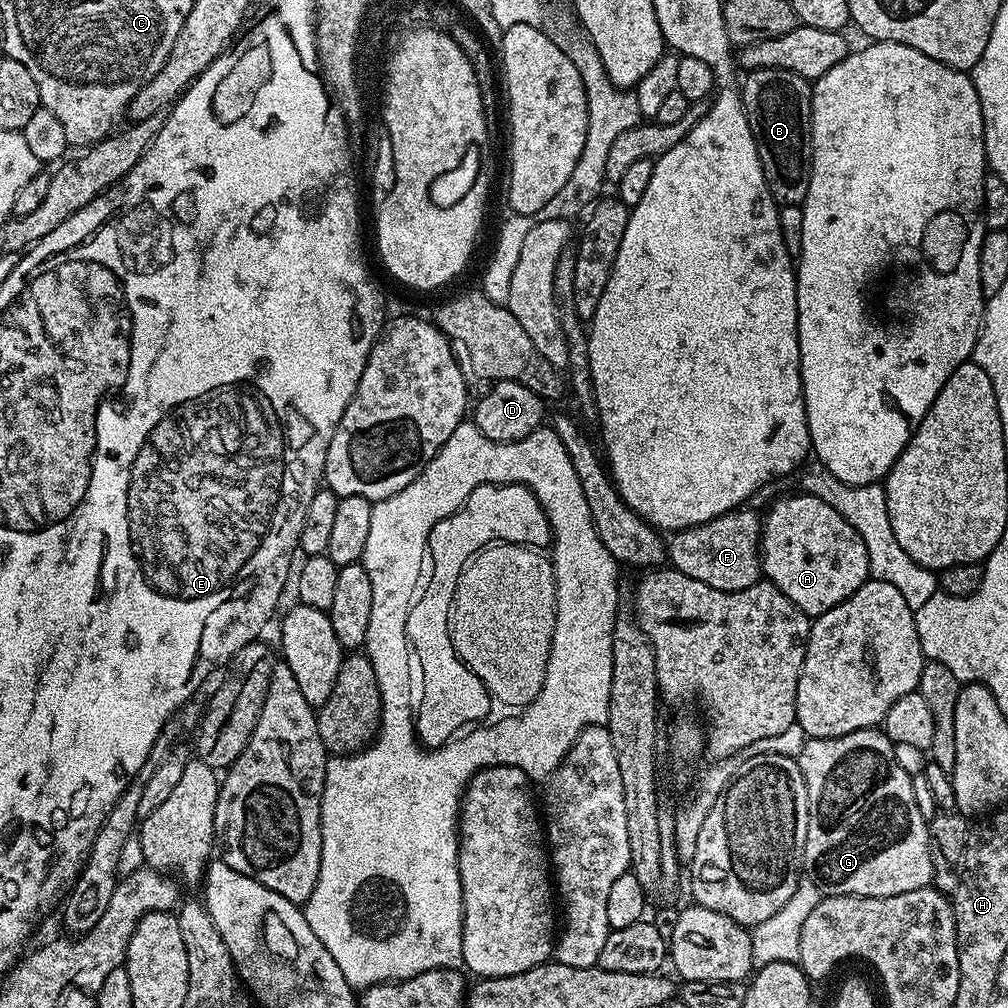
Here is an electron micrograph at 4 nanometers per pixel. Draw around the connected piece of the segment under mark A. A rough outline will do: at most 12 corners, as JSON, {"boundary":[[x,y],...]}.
{"boundary":[[816,496],[762,520],[762,572],[810,618],[869,579],[868,551]]}

